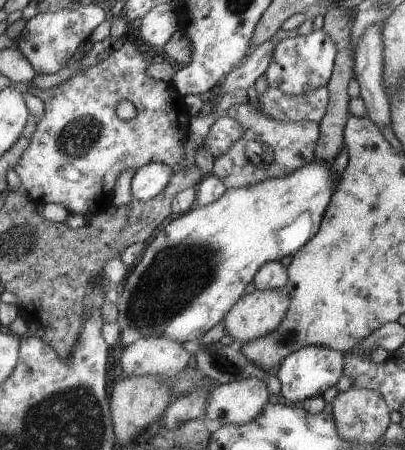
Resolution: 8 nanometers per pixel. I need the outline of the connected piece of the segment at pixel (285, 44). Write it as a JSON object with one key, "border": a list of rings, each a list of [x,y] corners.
{"border":[[[322,29],[311,31],[306,36],[296,35],[293,38],[280,40],[273,50],[265,77],[268,87],[274,87],[287,95],[301,95],[327,84],[336,62],[337,49]]]}

